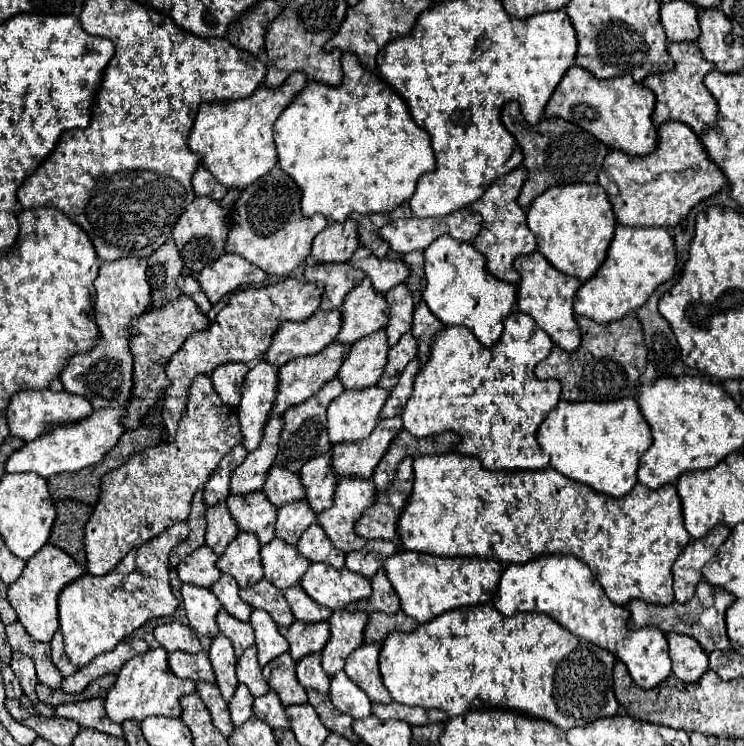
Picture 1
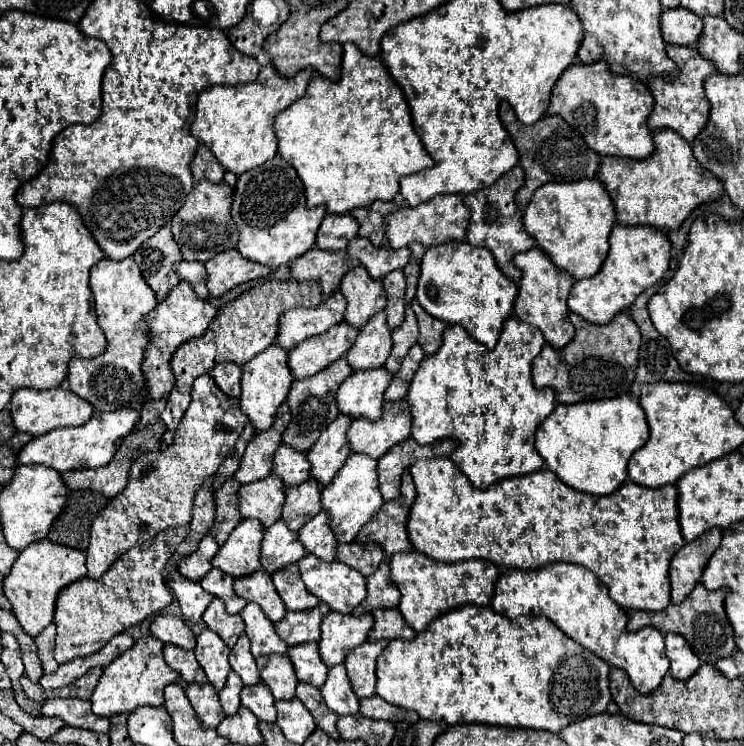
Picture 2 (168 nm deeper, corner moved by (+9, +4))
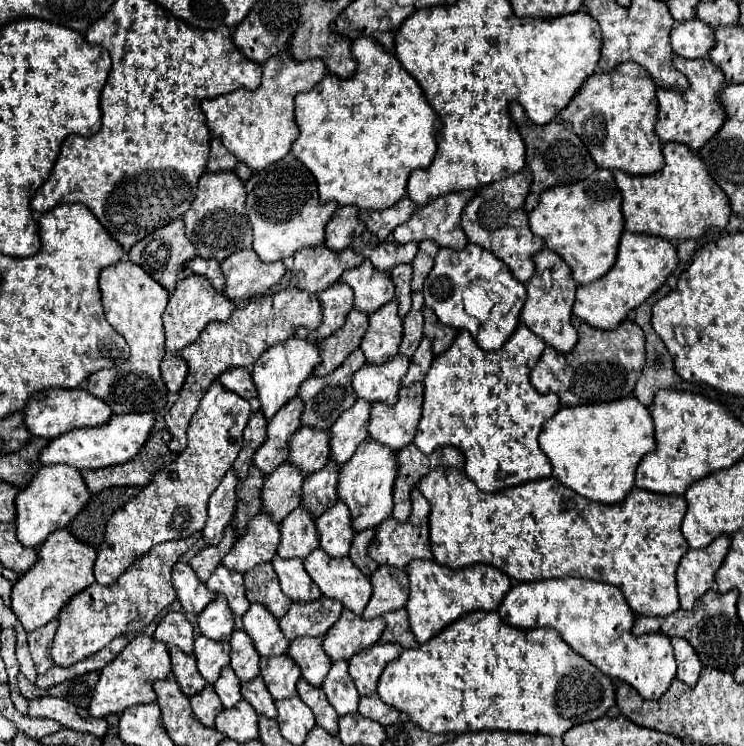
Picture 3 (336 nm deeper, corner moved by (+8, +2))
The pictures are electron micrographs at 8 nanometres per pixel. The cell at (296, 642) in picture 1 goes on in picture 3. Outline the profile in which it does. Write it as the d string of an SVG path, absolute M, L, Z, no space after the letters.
M327 597L313 603L293 603L285 617L279 619L283 635L293 641L297 637L323 637L339 619L341 605Z

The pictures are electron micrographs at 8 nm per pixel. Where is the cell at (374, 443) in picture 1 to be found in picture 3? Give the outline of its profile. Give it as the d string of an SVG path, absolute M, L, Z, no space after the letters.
M423 383L401 387L399 399L393 407L373 405L369 419L369 439L389 447L403 449L413 443L421 419Z

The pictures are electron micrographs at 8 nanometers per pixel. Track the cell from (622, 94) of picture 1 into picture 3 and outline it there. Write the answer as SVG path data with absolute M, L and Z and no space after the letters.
M621 63L609 73L593 73L559 113L587 145L593 161L605 169L619 169L635 175L651 175L663 167L661 139L655 133L657 97L655 83L635 63Z

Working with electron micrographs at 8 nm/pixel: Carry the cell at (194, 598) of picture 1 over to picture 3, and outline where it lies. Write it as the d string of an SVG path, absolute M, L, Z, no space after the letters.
M175 563L173 587L187 615L199 615L217 597L213 591L207 591L205 585L195 577L189 563Z

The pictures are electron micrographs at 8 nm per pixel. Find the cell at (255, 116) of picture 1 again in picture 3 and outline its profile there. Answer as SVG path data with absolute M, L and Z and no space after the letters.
M287 51L271 57L263 65L261 85L253 91L237 89L215 99L203 99L201 109L205 113L205 123L209 131L227 147L227 151L245 163L253 171L261 171L267 165L283 159L291 149L291 143L299 135L293 115L293 99L315 87L315 83L325 75L325 65L319 59L309 59L297 63Z

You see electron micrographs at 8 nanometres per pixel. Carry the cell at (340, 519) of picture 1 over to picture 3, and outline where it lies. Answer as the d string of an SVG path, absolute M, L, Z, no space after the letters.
M363 441L355 455L341 465L339 469L339 485L337 485L337 497L343 501L351 511L351 525L353 531L365 531L373 529L379 523L383 523L391 515L391 489L395 481L395 455L391 449L383 449L383 445L375 445L375 441Z

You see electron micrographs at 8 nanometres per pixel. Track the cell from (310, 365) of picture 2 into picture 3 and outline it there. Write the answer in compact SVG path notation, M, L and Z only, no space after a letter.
M353 309L347 315L341 329L337 329L333 335L329 335L327 339L317 343L321 363L315 367L313 375L323 377L323 375L335 371L347 359L347 355L359 347L367 327L369 327L369 317L359 313L357 309Z

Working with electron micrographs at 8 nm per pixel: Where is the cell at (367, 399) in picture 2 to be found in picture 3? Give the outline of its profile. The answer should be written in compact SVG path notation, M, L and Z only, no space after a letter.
M395 355L391 361L383 365L363 365L353 375L353 393L357 399L365 399L369 403L385 403L395 405L397 391L401 387L401 379L409 367L409 359L403 355Z

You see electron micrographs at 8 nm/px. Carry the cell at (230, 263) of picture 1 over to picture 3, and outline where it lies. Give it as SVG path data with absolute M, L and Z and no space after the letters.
M243 249L219 263L225 275L225 297L231 301L243 301L255 293L267 291L271 285L279 283L285 275L285 265L263 263L253 249Z

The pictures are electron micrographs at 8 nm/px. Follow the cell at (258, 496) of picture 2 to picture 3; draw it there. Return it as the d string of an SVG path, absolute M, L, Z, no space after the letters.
M283 463L281 469L275 469L263 481L261 511L269 515L275 523L281 523L293 509L299 507L303 481L305 477L293 465Z

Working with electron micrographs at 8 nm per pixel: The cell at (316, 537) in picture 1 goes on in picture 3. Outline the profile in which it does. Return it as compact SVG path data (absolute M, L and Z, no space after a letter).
M337 501L331 509L327 509L317 521L319 545L329 557L345 557L351 547L351 517L347 517L347 507Z

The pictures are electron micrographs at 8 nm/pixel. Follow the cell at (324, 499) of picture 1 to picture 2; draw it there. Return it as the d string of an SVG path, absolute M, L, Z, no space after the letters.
M340 413L306 453L308 461L312 463L312 477L318 479L320 485L328 485L344 465L346 457L352 453L350 445L346 443L346 427L350 427L350 423L352 419L346 419L346 415Z

